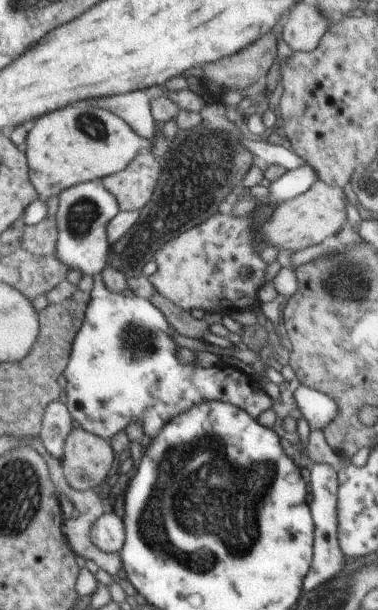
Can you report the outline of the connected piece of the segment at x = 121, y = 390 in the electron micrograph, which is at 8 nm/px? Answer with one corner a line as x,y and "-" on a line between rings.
101,273
93,279
85,318
73,339
69,360
63,371
67,381
65,406
80,427
102,439
110,440
133,419
140,419
143,431
152,439
168,420
200,402
228,402
256,419
260,413
272,407
274,401
250,374
241,373
234,366
224,363
205,369
180,360
182,351
170,338
172,330
175,330
167,324
162,312
149,299
134,295
124,297
108,291
102,282

